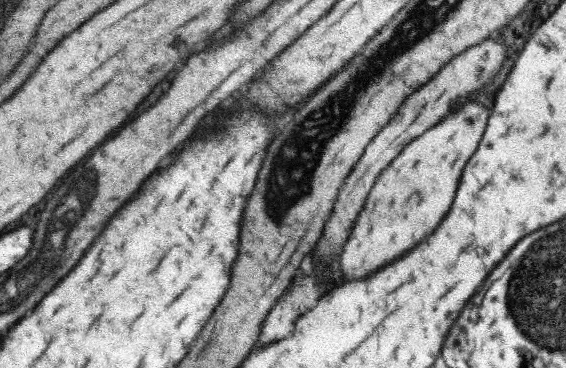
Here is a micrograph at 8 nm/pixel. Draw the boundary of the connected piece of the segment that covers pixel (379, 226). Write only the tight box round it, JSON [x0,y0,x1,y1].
[337,101,487,282]

